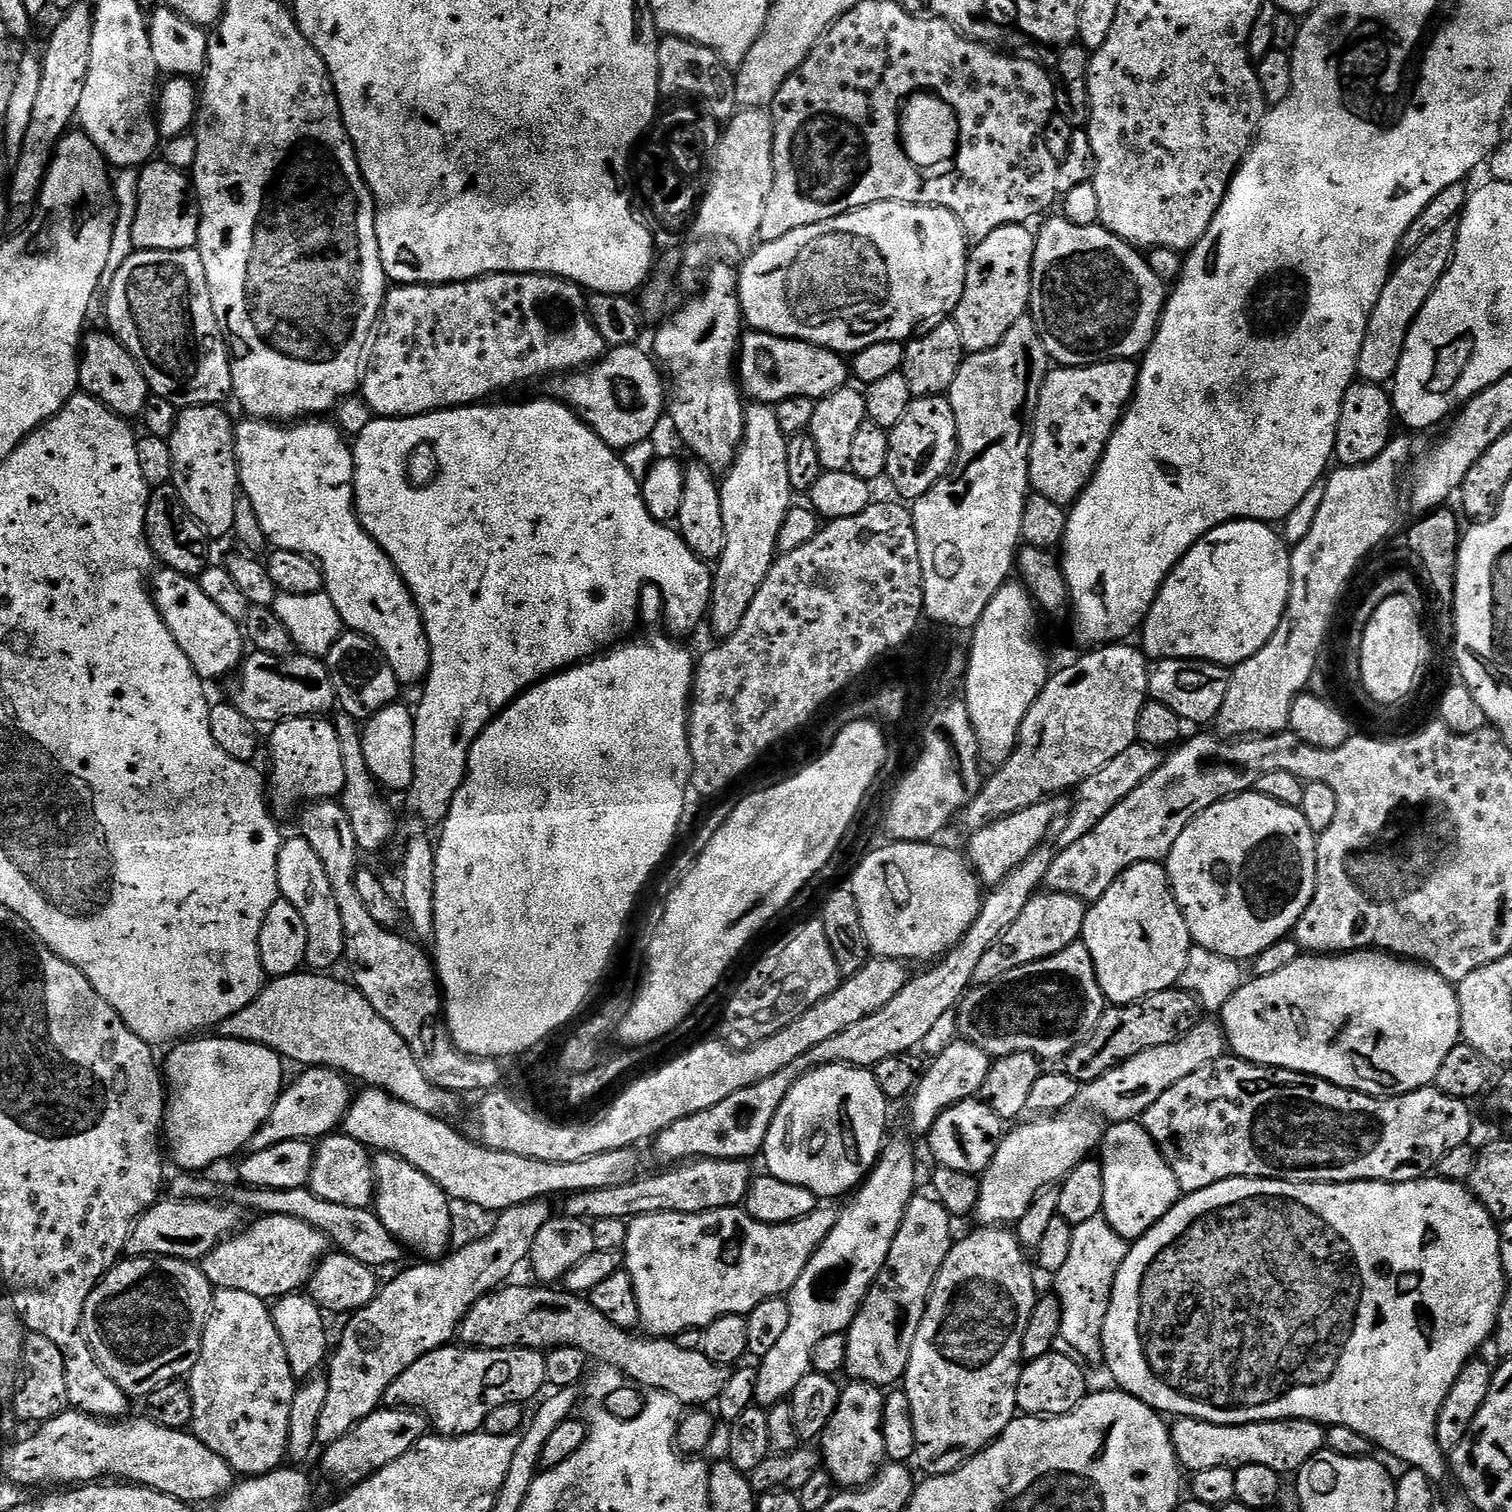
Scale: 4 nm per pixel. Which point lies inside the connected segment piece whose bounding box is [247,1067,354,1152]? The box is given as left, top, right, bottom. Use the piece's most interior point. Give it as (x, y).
(318, 1099)

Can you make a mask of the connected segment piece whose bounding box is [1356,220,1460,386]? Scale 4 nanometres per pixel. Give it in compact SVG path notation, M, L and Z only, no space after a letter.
M1456 220L1446 222L1435 234L1430 234L1413 252L1407 253L1388 274L1386 286L1382 286L1382 294L1370 314L1370 322L1366 326L1366 338L1362 342L1362 350L1358 354L1356 367L1359 379L1370 384L1387 385L1395 381L1398 362L1402 362L1402 350L1406 346L1408 332L1414 326L1422 306L1434 294L1438 282L1448 269L1452 255L1456 252L1459 223Z

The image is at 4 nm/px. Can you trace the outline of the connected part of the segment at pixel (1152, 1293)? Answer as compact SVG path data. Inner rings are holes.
M1235 1176L1233 1180L1223 1180L1214 1186L1206 1186L1206 1190L1189 1192L1176 1201L1176 1205L1169 1210L1153 1227L1129 1247L1126 1258L1116 1275L1114 1290L1110 1298L1110 1310L1106 1314L1104 1323L1104 1358L1106 1368L1112 1371L1123 1391L1138 1398L1142 1403L1149 1404L1161 1414L1172 1418L1192 1416L1195 1420L1205 1420L1215 1424L1257 1424L1263 1420L1314 1420L1317 1424L1331 1426L1341 1424L1350 1426L1350 1430L1358 1430L1368 1440L1372 1441L1377 1449L1385 1448L1396 1460L1401 1460L1408 1468L1422 1470L1434 1482L1450 1472L1450 1464L1446 1453L1436 1441L1436 1419L1442 1410L1442 1402L1446 1402L1446 1394L1450 1394L1450 1386L1464 1369L1464 1365L1477 1355L1476 1352L1484 1343L1493 1339L1496 1323L1500 1317L1500 1307L1504 1305L1504 1267L1500 1253L1500 1228L1497 1221L1482 1206L1482 1202L1472 1193L1471 1187L1465 1186L1458 1180L1441 1180L1439 1178L1421 1178L1411 1180L1405 1184L1385 1184L1383 1180L1356 1180L1352 1184L1291 1184L1285 1180L1257 1180L1250 1176Z

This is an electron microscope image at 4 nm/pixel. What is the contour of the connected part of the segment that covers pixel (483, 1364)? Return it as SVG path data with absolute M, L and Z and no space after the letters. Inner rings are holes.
M435 1348L410 1366L388 1388L387 1403L423 1412L441 1436L481 1431L486 1414L503 1404L535 1401L546 1388L545 1353L535 1348Z

